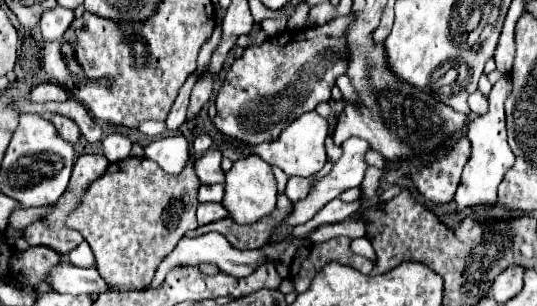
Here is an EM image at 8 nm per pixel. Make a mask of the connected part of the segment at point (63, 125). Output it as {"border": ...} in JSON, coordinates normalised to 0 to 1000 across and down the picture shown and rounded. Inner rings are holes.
{"border":[[[101,376],[101,382],[93,382],[93,395],[101,402],[101,415],[108,422],[108,435],[112,435],[123,461],[142,467],[142,461],[149,454],[149,422],[145,422],[145,408],[142,408],[134,389],[115,382],[115,376]]]}

